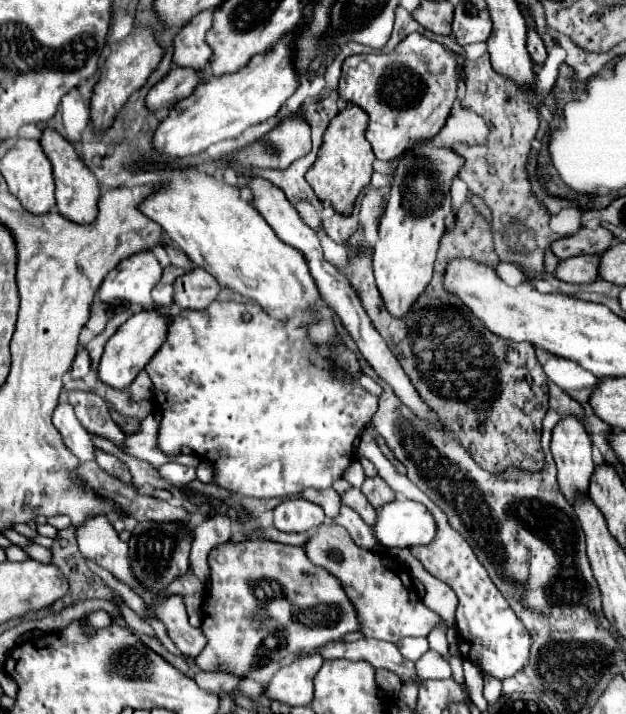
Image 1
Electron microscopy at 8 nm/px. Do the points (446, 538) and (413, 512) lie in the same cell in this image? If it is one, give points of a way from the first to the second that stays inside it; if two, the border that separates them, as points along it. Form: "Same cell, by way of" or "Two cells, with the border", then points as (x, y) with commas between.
Two cells, with the border (397, 499), (407, 498), (426, 505), (432, 511), (435, 523), (438, 525), (438, 533), (430, 544), (417, 545), (409, 549)

